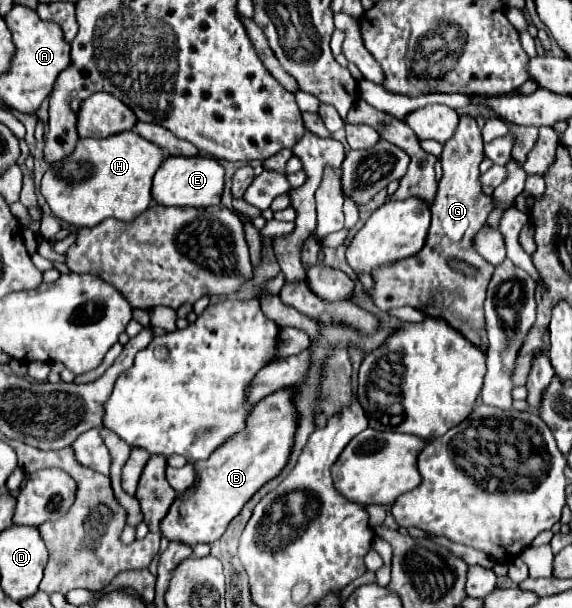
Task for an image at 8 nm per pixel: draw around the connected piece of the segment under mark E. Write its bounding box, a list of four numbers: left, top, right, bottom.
[152,156,224,208]

